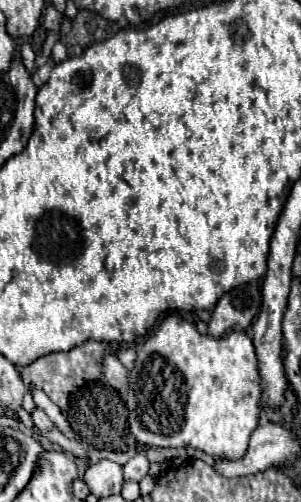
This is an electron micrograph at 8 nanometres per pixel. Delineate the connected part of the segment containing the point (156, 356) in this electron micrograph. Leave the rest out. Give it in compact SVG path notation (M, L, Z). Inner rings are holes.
M168 314L138 348L136 366L130 372L126 406L130 412L130 432L144 446L192 446L214 458L240 458L260 416L260 376L252 340L244 332L230 332L226 338L202 336L180 314Z

